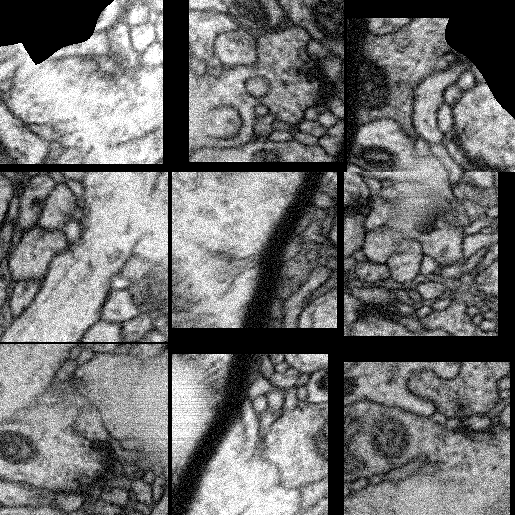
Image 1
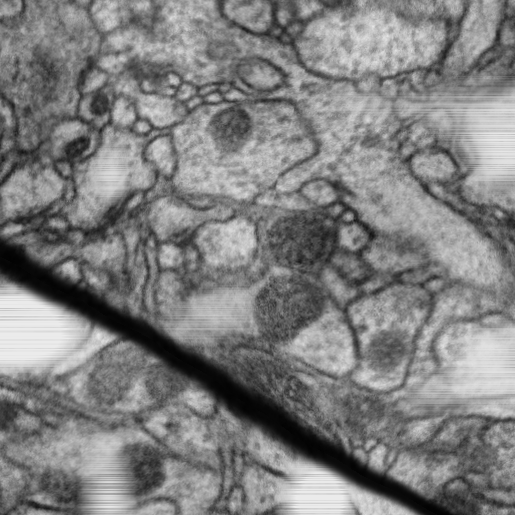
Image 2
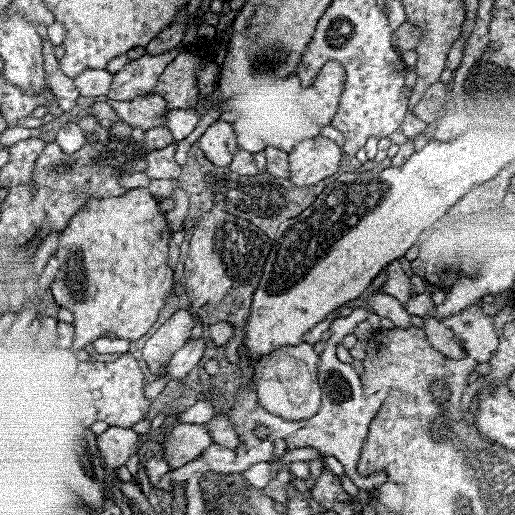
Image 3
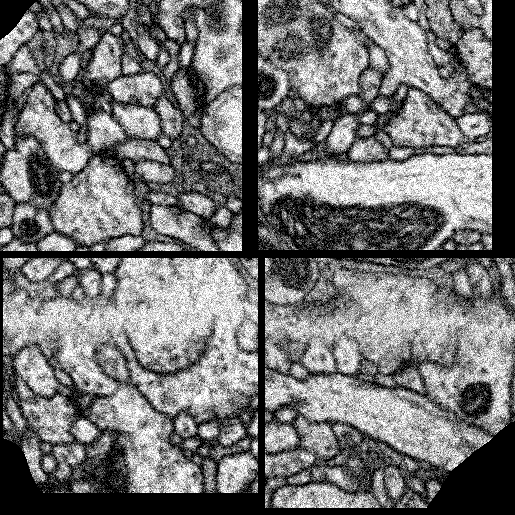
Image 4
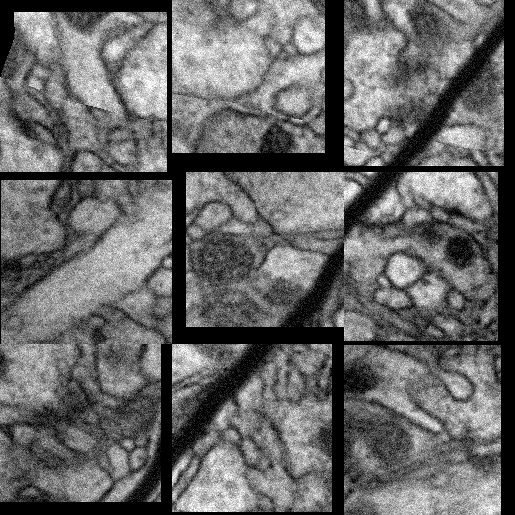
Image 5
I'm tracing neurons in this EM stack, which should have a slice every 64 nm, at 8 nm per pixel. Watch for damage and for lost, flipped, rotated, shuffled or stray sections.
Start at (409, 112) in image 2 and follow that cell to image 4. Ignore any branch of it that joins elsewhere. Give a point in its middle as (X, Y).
(232, 431)

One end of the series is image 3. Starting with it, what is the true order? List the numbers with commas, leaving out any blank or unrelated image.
3, 4, 1, 5, 2

